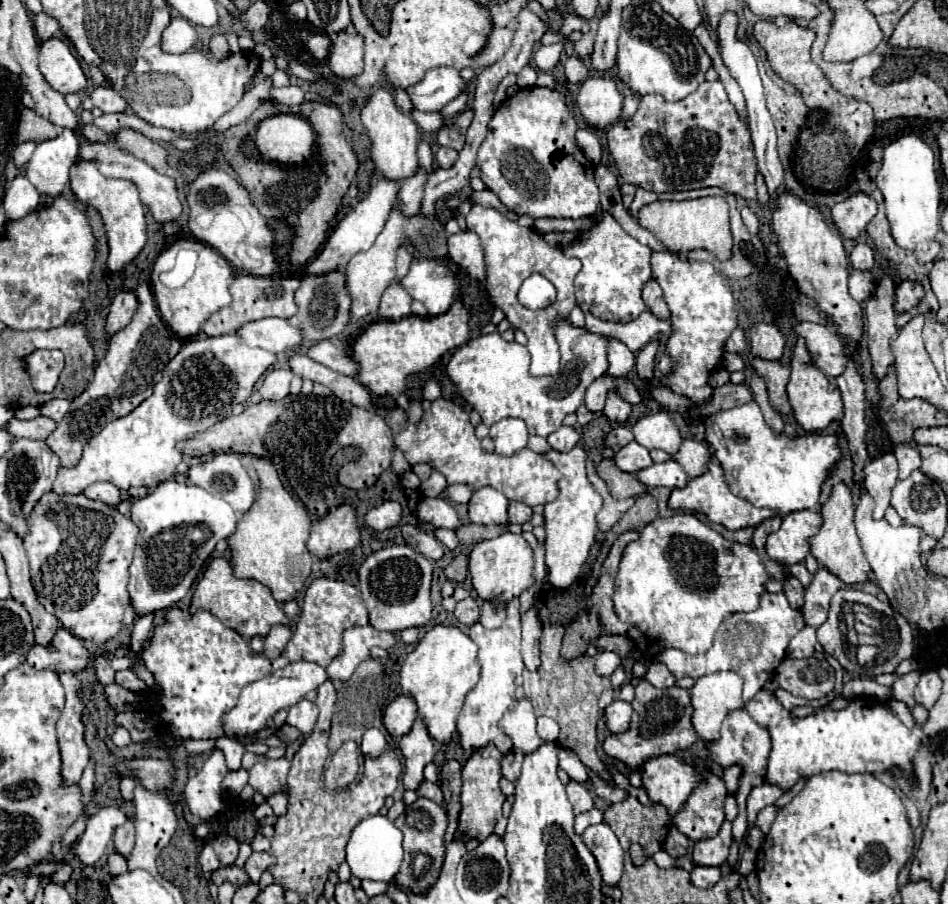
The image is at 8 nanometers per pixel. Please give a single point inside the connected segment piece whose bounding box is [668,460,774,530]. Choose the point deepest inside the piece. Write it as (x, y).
(708, 494)

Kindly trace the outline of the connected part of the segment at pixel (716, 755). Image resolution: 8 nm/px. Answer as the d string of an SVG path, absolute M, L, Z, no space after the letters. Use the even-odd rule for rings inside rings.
M740 708L740 710L734 710L730 712L730 716L724 718L722 722L722 730L720 730L720 738L714 740L714 742L708 742L706 744L712 760L716 764L720 764L722 768L726 766L732 766L732 764L740 764L744 768L744 776L742 776L742 784L740 784L740 790L736 794L736 802L738 802L738 816L736 820L732 822L732 832L734 832L734 840L740 844L744 834L746 834L746 796L750 794L750 790L754 786L760 786L764 784L764 774L766 774L766 762L768 762L768 754L770 754L770 734L760 728L746 712L746 708Z

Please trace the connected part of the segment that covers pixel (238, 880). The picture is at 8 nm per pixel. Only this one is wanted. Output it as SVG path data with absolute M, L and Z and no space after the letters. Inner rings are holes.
M224 866L224 868L218 868L216 872L212 872L212 878L210 878L216 886L220 886L222 882L232 882L236 888L238 886L244 886L250 882L248 874L244 872L244 868L238 868L238 866Z

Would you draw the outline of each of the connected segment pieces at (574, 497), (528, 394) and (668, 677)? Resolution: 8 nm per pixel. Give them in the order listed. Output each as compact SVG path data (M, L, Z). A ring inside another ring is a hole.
M572 448L570 452L542 452L546 460L550 460L562 474L558 482L558 498L544 506L544 530L546 530L546 566L548 566L548 582L554 588L568 588L580 574L584 566L590 546L596 534L596 514L602 508L600 494L590 486L586 478L586 452L582 448Z
M558 320L556 340L562 354L562 368L558 376L530 376L527 348L515 341L505 341L497 331L472 338L460 346L452 354L446 374L456 384L462 398L480 414L486 426L504 418L520 418L526 422L530 434L546 438L562 426L566 414L576 412L576 408L584 402L586 388L608 368L608 338L590 334L584 328L574 328L568 320Z
M650 664L644 678L656 688L668 688L668 686L674 686L676 682L674 674L664 664Z

